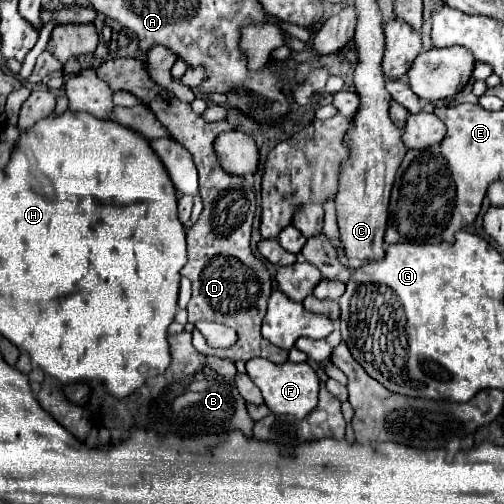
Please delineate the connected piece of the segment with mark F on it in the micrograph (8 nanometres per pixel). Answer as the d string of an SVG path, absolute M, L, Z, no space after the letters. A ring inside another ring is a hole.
M251 359L247 363L247 375L261 389L265 405L277 415L293 415L297 419L303 419L317 407L319 379L317 373L307 363L285 361L283 365L275 365L267 359Z

